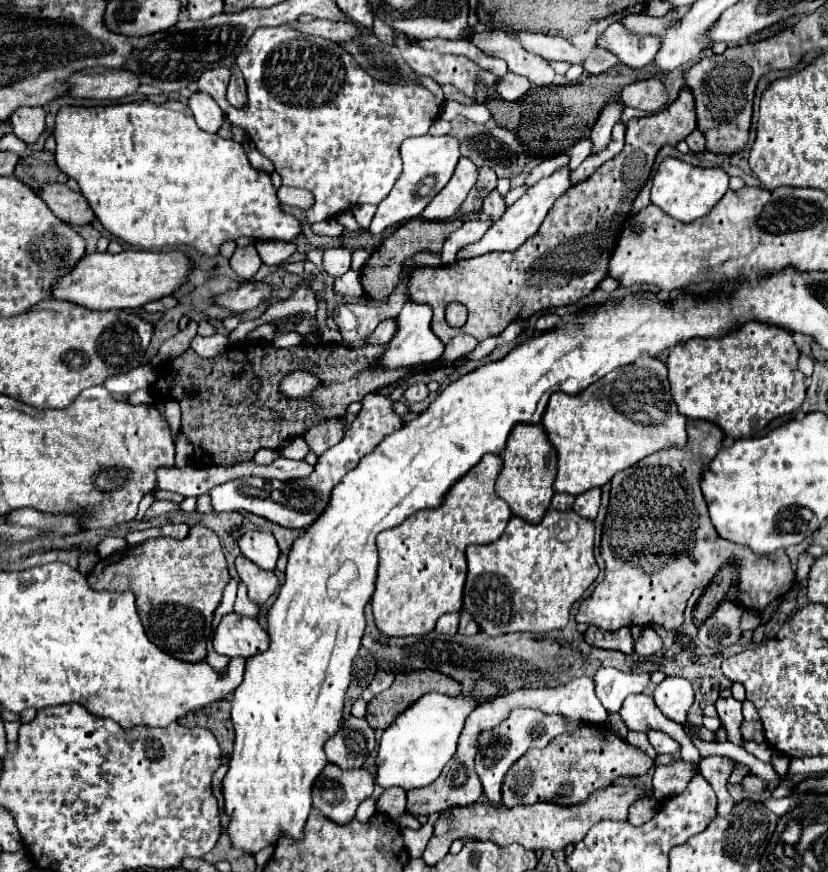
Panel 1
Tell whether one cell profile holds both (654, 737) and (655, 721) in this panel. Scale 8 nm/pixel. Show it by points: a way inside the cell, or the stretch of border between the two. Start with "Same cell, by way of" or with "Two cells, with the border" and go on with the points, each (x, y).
Two cells, with the border (647, 733), (648, 731), (654, 730), (659, 731), (660, 733), (668, 734), (668, 737), (674, 738), (680, 744), (680, 751)

